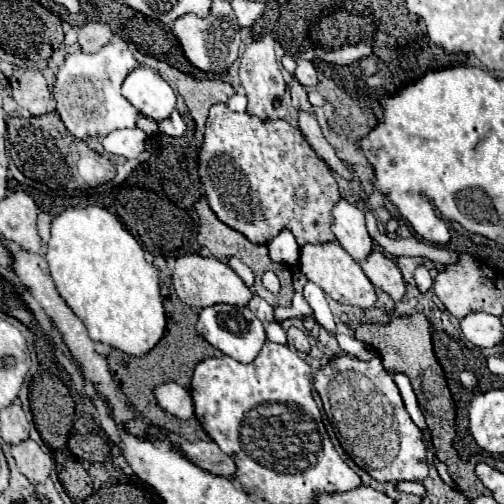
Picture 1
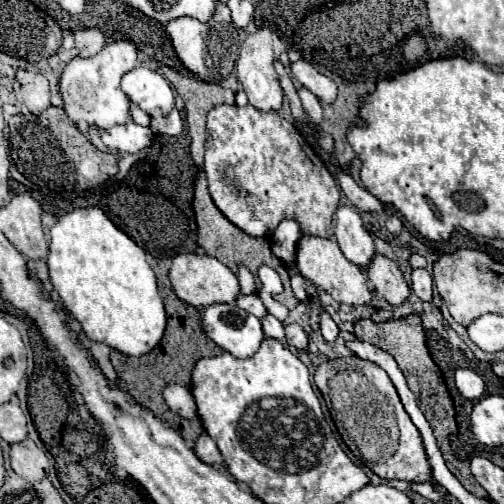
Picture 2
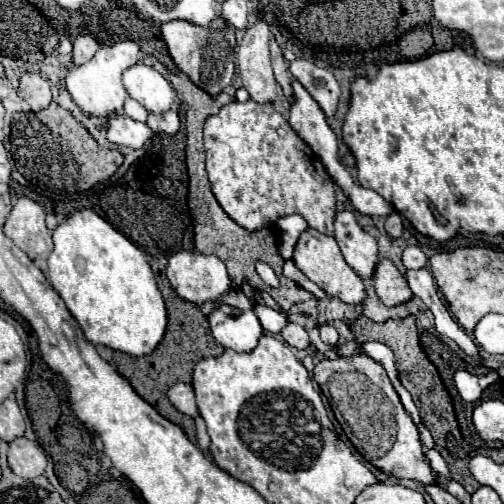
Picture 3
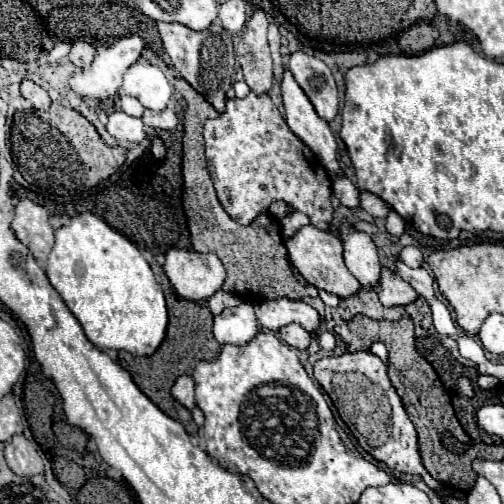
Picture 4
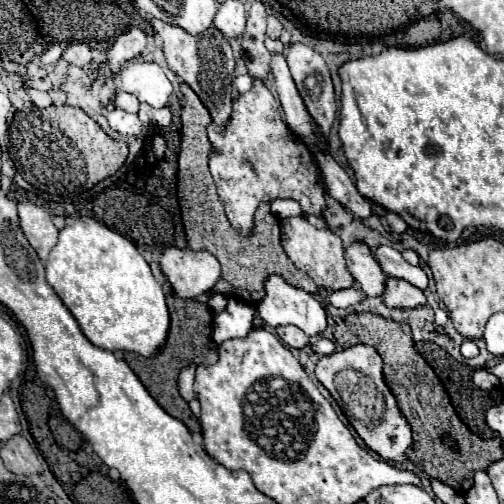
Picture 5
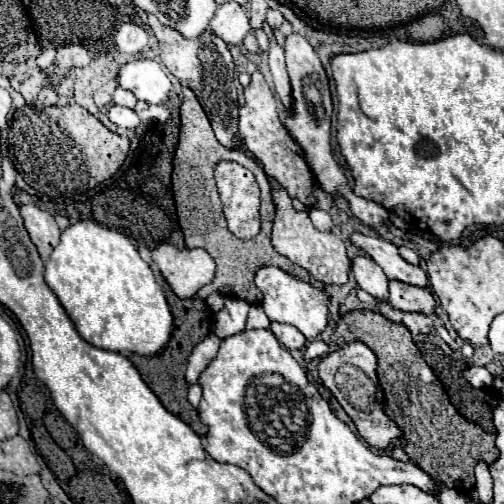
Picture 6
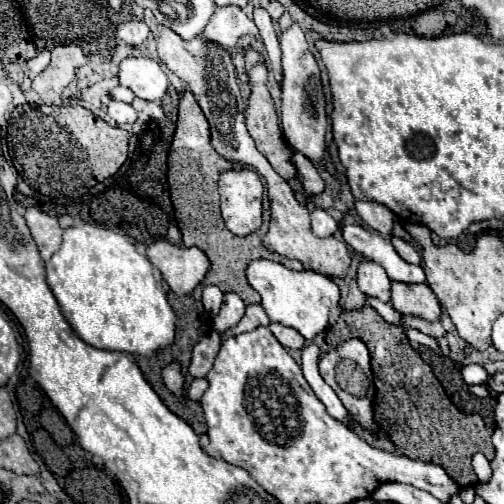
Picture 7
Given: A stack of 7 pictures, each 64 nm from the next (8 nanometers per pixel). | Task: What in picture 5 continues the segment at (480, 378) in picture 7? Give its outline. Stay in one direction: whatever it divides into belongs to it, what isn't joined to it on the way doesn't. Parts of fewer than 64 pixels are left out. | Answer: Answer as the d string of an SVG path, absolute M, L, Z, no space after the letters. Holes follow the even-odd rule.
M478 368L478 370L472 374L472 380L474 380L474 384L476 384L478 388L482 388L482 390L492 390L492 388L500 386L500 380L498 380L496 376L488 374L488 372L482 370L482 368Z

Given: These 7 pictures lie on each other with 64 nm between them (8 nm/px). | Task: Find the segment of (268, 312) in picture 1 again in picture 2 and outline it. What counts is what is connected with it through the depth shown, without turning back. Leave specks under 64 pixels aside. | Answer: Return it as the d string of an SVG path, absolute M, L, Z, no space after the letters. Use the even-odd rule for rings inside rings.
M250 294L250 296L240 296L238 300L236 300L236 304L240 306L240 308L244 308L246 312L250 312L250 314L254 314L256 318L264 318L266 314L268 314L268 310L266 310L266 306L264 306L264 302L260 300L260 296L258 294Z

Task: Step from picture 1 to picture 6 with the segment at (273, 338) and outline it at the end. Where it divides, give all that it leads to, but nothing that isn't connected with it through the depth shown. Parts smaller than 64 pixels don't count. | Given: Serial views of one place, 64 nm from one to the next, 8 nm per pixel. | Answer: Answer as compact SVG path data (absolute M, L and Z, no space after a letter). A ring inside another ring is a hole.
M268 266L260 268L256 272L256 286L262 290L264 300L262 308L270 322L282 322L282 324L294 324L308 342L312 342L328 324L328 300L324 288L316 288L314 284L306 284L290 274L286 274L280 268Z

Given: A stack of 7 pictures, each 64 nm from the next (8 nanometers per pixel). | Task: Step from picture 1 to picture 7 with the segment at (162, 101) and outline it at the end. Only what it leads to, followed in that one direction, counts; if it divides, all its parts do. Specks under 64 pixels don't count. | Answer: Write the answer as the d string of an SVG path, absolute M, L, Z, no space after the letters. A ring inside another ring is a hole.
M146 56L120 62L120 84L130 88L138 98L150 102L162 100L170 86L160 62Z

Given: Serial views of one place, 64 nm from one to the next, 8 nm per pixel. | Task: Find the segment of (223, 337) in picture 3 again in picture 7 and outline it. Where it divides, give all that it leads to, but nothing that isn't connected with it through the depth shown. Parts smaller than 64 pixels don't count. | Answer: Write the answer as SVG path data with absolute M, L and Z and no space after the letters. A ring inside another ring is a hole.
M234 292L224 294L224 304L222 304L218 316L214 318L216 332L224 334L226 330L234 328L242 320L244 312L246 312L246 304L242 302L242 298L238 294L234 294Z

